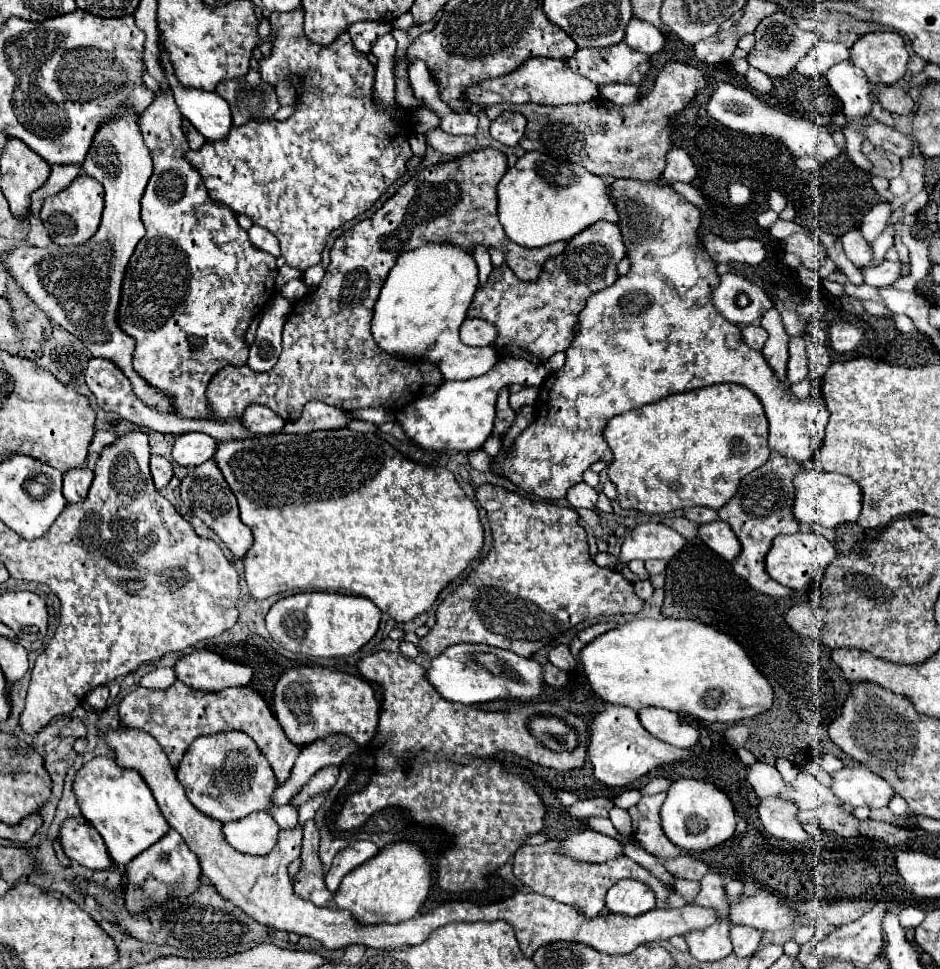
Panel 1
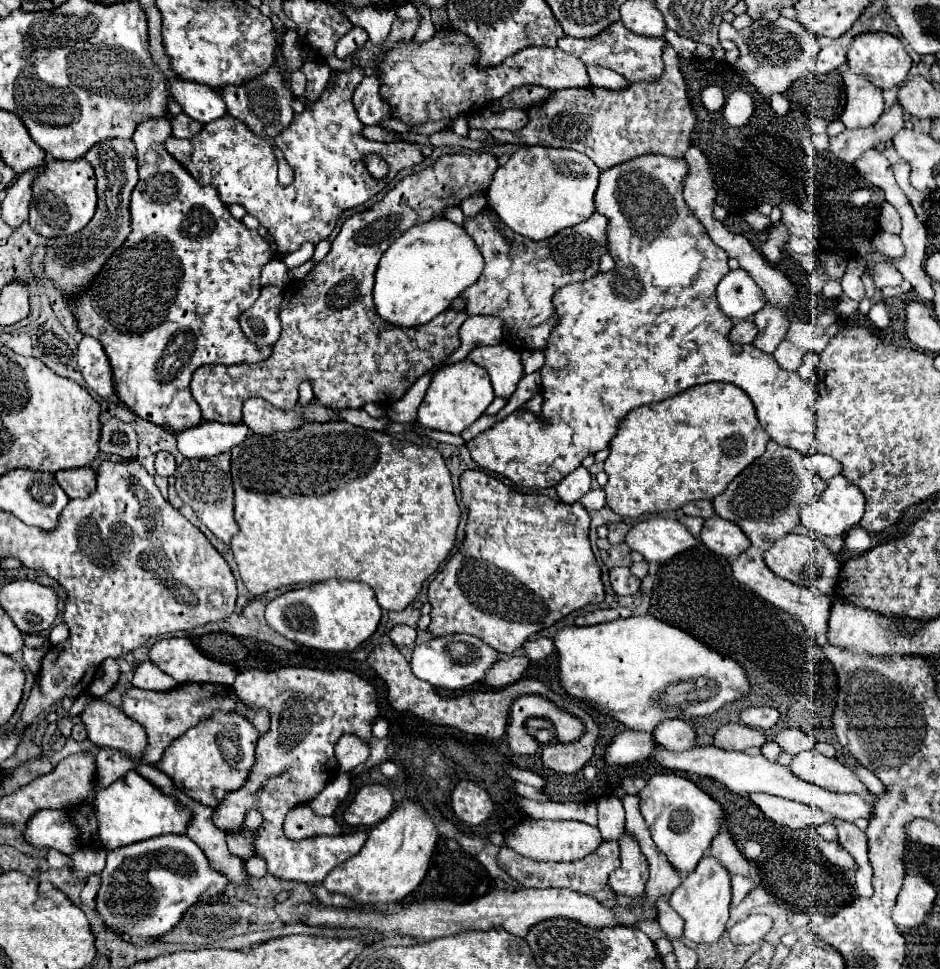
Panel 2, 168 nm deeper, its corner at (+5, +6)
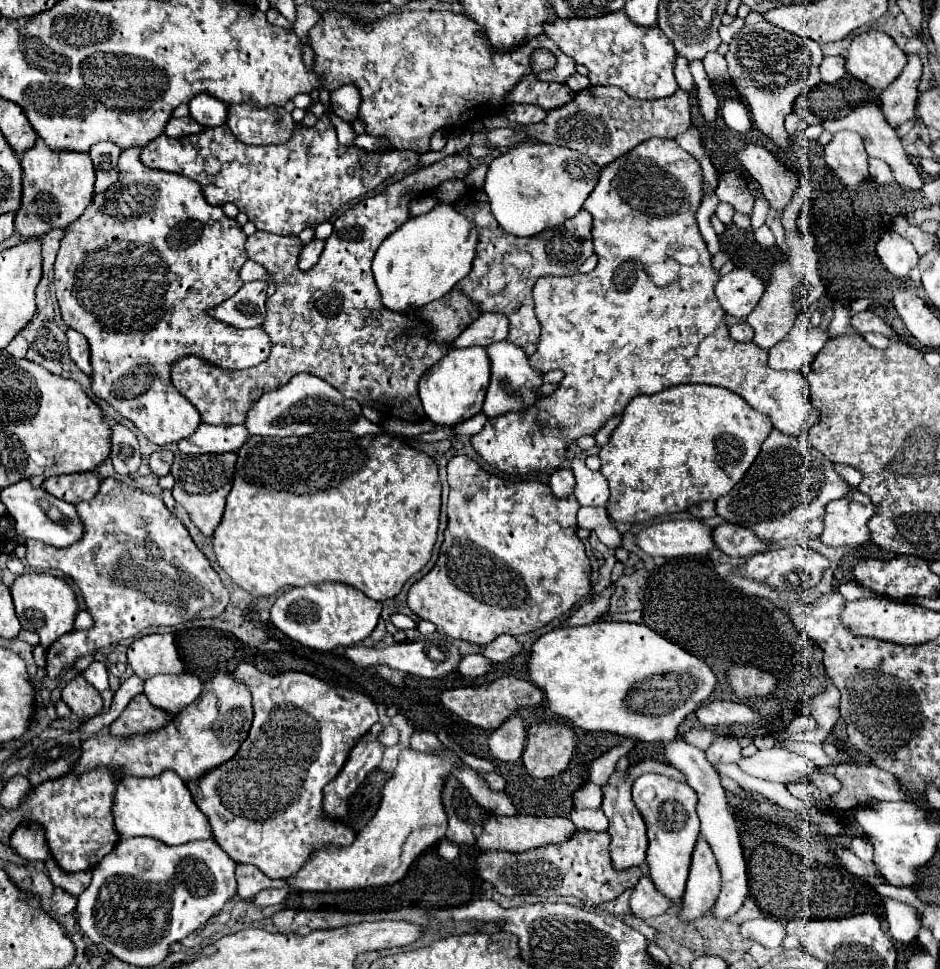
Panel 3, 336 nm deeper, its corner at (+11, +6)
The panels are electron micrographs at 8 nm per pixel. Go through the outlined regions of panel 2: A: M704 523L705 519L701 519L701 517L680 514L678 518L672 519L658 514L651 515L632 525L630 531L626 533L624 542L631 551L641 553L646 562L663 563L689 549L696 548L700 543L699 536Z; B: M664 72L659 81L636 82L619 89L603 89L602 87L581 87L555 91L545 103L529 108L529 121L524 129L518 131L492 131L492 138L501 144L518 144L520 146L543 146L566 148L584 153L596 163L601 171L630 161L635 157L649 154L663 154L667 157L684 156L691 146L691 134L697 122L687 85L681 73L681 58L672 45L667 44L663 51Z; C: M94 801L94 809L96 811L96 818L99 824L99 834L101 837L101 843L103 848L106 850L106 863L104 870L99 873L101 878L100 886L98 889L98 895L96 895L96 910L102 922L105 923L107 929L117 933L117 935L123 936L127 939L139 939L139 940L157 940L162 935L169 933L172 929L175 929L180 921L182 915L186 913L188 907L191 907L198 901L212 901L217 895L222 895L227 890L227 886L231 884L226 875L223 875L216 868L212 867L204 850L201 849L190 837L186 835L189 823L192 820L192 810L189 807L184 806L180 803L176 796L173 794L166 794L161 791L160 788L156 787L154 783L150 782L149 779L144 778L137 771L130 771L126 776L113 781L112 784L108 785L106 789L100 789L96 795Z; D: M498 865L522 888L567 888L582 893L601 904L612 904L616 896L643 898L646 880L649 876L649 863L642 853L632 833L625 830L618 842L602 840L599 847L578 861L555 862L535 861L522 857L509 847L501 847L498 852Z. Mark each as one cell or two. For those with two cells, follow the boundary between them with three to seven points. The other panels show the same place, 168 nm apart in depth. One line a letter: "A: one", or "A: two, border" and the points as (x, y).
A: two, border (676, 520), (679, 520), (698, 540)
B: one
C: two, border (185, 835), (161, 834), (118, 846), (115, 849), (106, 850)
D: two, border (618, 842), (619, 865), (608, 876), (610, 888), (617, 895)

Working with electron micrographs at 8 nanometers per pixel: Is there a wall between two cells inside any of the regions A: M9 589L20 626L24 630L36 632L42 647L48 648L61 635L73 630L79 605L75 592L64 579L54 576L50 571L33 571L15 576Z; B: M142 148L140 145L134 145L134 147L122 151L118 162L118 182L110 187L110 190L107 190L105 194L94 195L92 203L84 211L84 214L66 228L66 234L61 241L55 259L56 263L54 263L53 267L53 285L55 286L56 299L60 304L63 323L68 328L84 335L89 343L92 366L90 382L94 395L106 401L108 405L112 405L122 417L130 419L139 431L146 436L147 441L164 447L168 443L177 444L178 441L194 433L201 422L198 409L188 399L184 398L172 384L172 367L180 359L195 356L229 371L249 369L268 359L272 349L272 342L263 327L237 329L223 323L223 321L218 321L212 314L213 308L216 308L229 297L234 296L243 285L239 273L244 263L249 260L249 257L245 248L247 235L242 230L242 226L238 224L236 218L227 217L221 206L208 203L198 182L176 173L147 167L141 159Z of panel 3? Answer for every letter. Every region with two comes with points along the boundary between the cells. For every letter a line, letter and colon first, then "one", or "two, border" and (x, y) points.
A: one
B: one

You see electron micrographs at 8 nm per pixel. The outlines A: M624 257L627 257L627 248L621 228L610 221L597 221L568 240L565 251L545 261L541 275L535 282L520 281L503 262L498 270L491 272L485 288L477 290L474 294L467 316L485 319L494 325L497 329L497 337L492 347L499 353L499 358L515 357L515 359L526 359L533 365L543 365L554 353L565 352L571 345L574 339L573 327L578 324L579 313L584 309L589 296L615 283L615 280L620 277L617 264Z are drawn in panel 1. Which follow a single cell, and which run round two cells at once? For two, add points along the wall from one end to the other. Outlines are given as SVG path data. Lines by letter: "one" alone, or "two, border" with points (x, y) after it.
A: one

